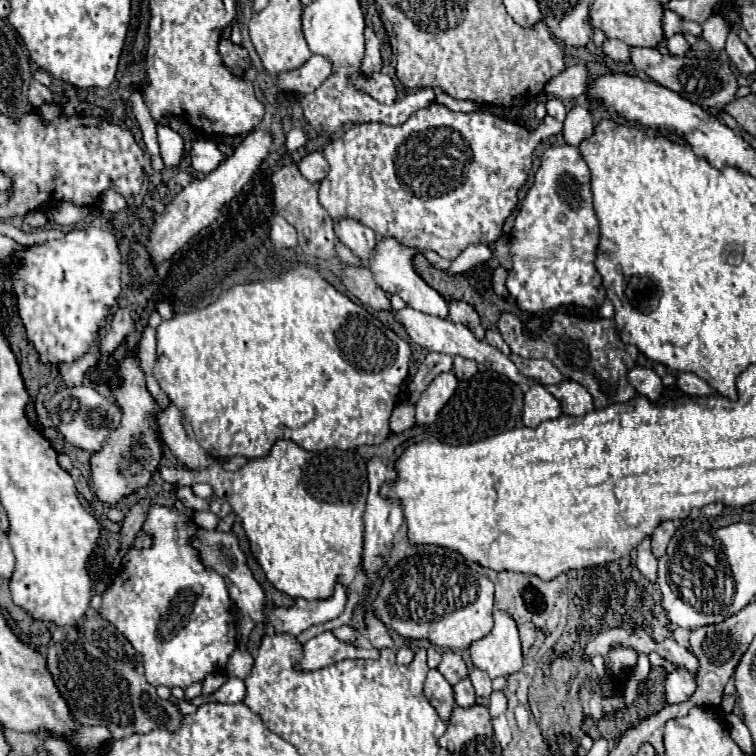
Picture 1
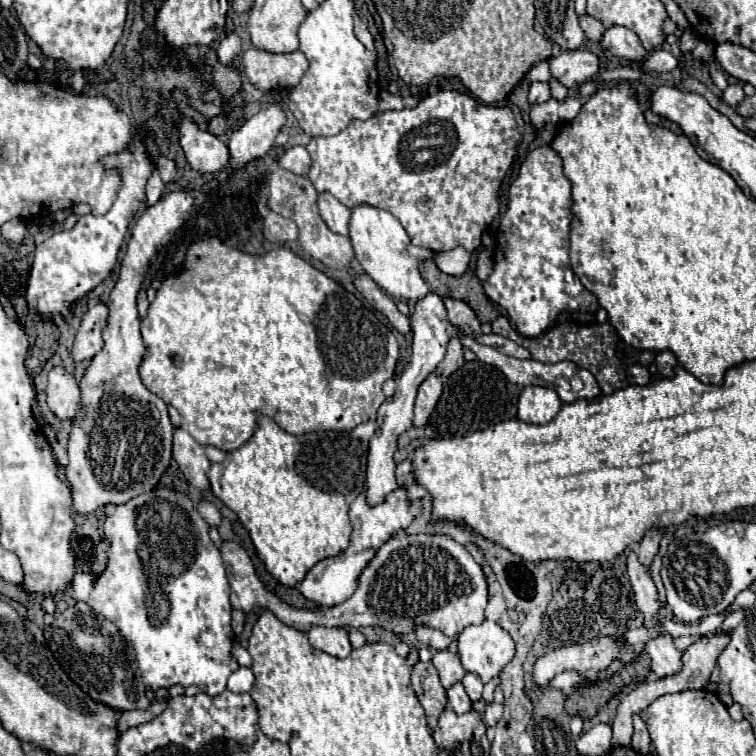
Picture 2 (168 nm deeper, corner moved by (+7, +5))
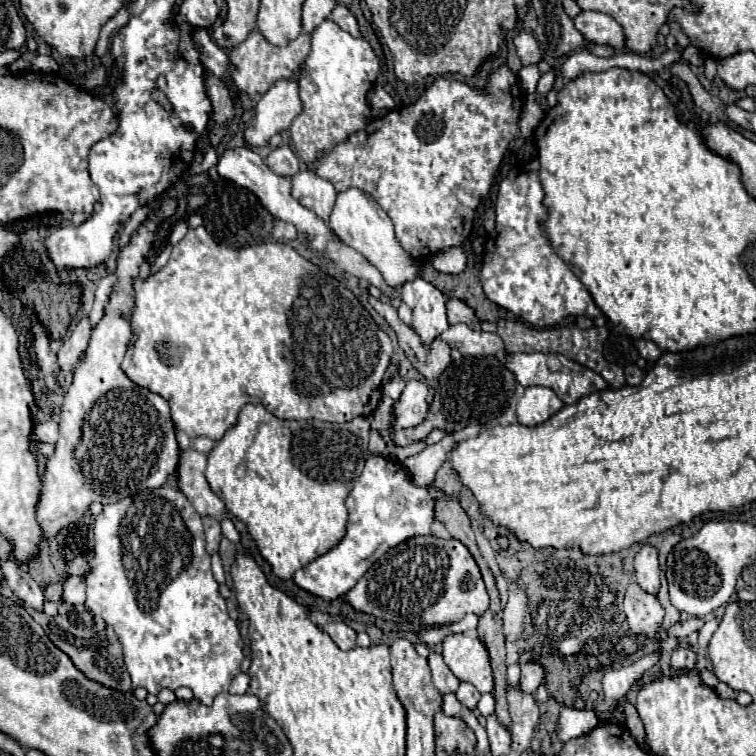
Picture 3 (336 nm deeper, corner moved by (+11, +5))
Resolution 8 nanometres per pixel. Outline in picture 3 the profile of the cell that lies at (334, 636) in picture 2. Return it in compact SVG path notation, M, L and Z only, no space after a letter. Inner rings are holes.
M331 622L331 624L325 624L323 630L333 638L333 642L341 648L341 650L351 650L355 648L355 638L357 638L357 632L353 628L349 628L347 624L343 622Z

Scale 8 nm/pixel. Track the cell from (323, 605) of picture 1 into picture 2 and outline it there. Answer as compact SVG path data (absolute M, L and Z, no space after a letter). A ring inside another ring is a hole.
M399 488L393 494L389 494L387 500L381 506L369 508L365 504L365 494L359 494L357 500L351 504L351 510L349 510L349 518L351 518L351 524L353 524L353 534L351 534L349 548L339 556L331 556L331 558L325 558L325 560L317 562L311 568L311 572L305 576L305 580L299 584L299 592L307 600L315 602L317 606L331 608L331 606L337 606L337 604L345 602L355 592L361 568L367 566L367 562L375 556L379 546L383 542L387 542L395 532L405 530L411 524L413 516L417 516L421 512L421 502L419 500L413 502L413 504L407 504L405 498L407 498L405 490Z

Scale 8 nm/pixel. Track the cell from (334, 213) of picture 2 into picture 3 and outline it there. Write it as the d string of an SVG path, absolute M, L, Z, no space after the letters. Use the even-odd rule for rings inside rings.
M303 168L291 178L291 194L297 198L305 208L313 210L319 218L325 222L329 220L329 214L335 204L335 188L329 180L323 180L313 170Z

